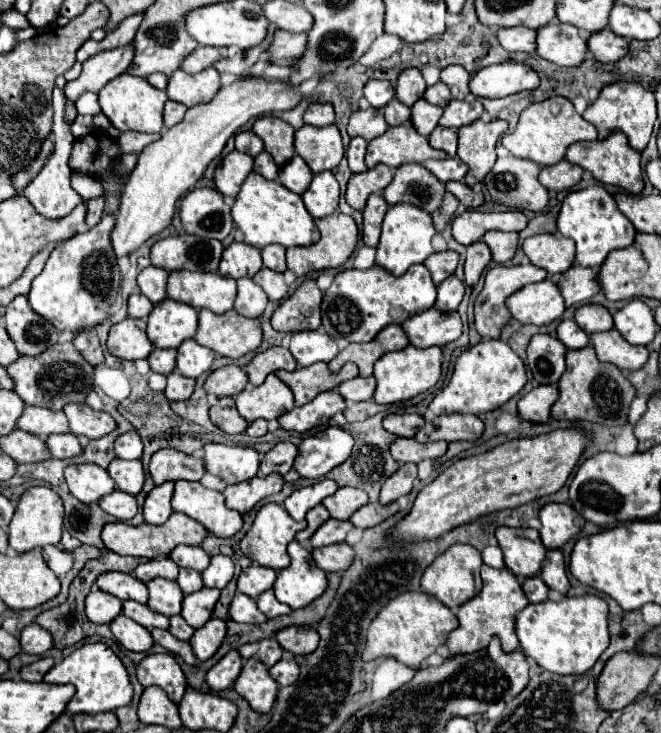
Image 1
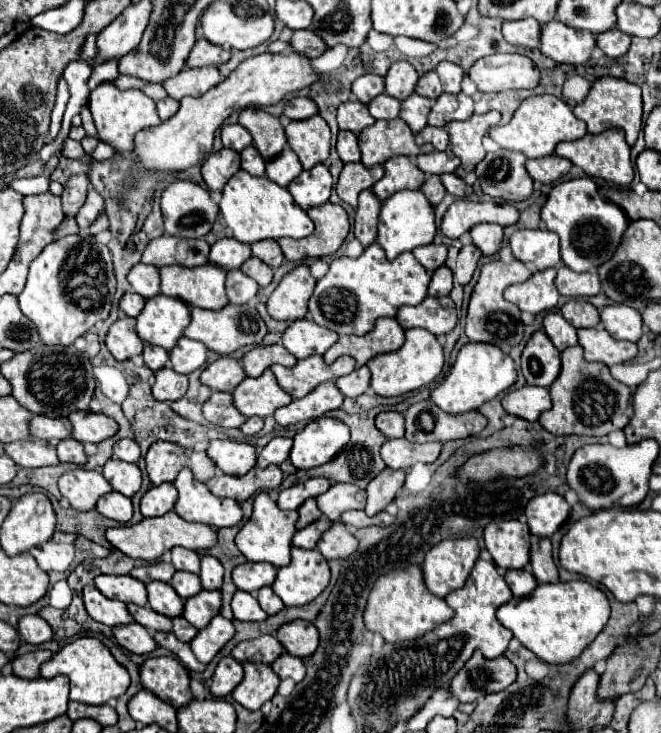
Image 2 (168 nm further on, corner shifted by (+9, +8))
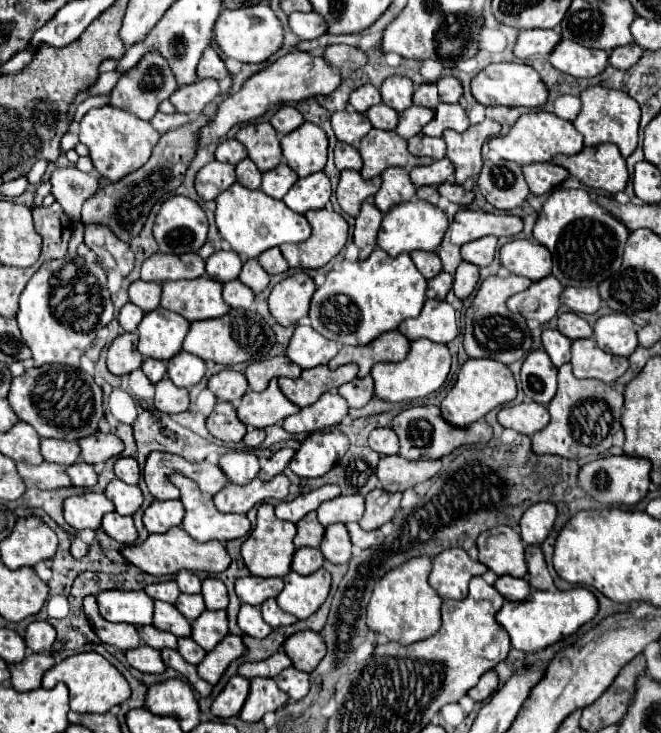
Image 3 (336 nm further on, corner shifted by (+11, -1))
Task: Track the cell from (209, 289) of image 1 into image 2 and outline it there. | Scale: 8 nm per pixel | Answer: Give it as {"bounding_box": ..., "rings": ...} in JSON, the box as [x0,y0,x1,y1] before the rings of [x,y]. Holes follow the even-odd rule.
{"bounding_box":[161,265,229,309],"rings":[[[183,265],[163,267],[161,293],[203,309],[221,309],[229,303],[225,295],[225,271],[215,265],[193,269]]]}

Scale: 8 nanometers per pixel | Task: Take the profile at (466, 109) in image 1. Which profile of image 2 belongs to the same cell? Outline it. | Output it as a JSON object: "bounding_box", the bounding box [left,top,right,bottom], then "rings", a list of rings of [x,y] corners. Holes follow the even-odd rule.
{"bounding_box":[429,93,473,127],"rings":[[[441,93],[439,99],[435,99],[433,109],[429,113],[429,125],[445,127],[449,121],[465,121],[473,115],[473,99],[465,93]]]}

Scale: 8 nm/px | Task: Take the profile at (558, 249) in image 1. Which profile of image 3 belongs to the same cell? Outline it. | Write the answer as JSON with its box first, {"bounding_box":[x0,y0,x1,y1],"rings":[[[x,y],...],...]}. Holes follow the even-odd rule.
{"bounding_box":[499,240,551,282],"rings":[[[511,240],[499,250],[501,264],[517,276],[537,282],[551,274],[551,254],[545,246],[531,240]]]}

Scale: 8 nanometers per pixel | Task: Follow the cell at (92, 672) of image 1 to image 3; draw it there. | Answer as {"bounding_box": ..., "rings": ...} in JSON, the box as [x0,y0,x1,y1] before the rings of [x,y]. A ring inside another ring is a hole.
{"bounding_box":[43,652,131,712],"rings":[[[83,652],[65,658],[63,662],[55,664],[45,676],[43,676],[43,688],[53,688],[55,684],[67,684],[71,692],[71,710],[73,712],[109,712],[113,706],[123,704],[131,696],[131,688],[123,674],[109,664],[103,656],[97,652]]]}

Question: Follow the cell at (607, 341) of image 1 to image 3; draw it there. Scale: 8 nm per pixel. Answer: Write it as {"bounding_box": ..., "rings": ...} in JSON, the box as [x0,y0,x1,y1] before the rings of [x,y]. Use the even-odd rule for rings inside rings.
{"bounding_box":[571,340,627,384],"rings":[[[575,340],[571,344],[571,366],[575,378],[595,378],[613,384],[627,370],[627,358],[601,350],[593,340]]]}

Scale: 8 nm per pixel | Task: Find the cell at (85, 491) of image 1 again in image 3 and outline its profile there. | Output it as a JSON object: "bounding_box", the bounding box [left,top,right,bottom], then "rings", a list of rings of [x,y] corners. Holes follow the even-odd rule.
{"bounding_box":[65,494,115,530],"rings":[[[83,494],[65,500],[65,520],[75,530],[99,530],[101,518],[113,512],[115,506],[105,494]]]}

